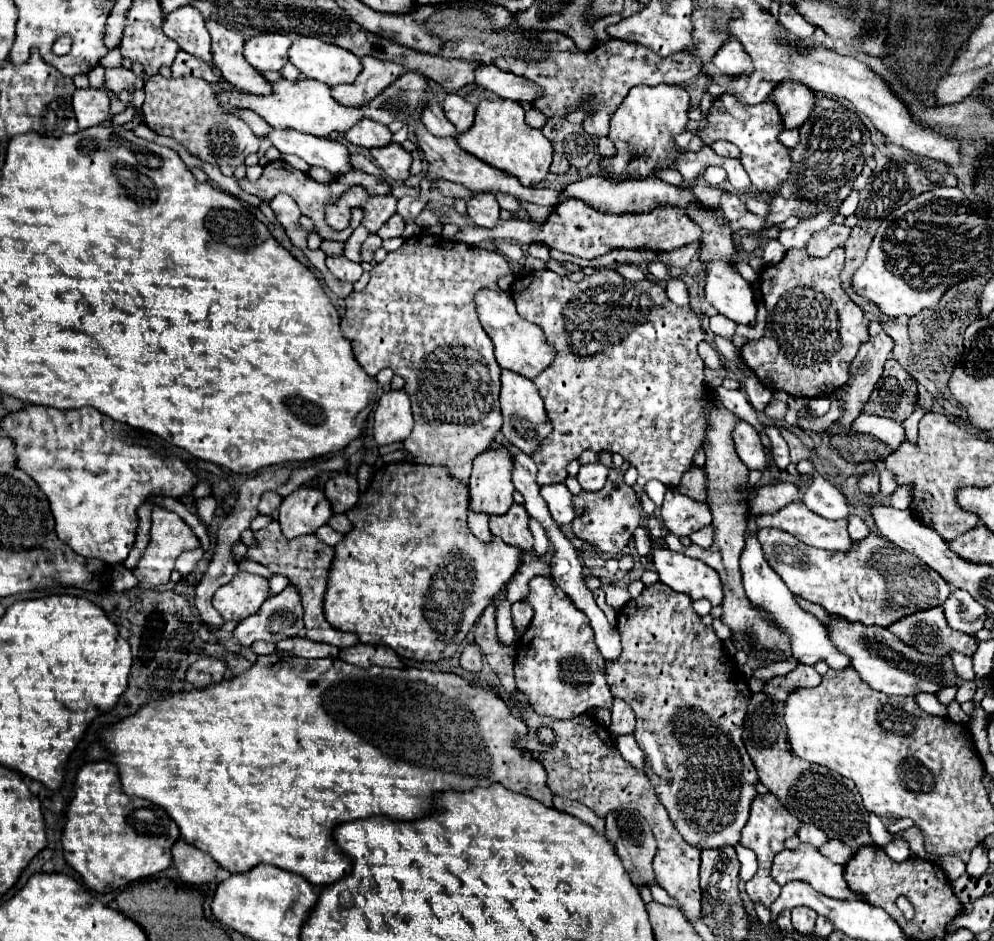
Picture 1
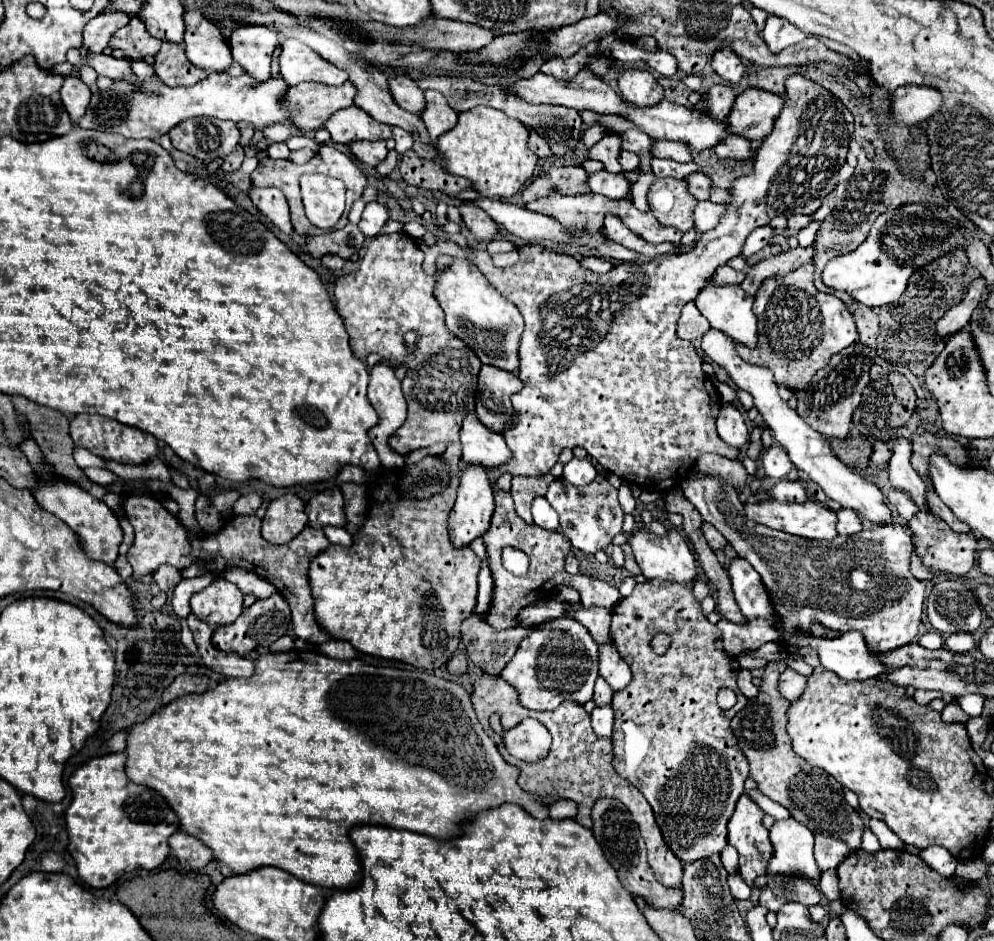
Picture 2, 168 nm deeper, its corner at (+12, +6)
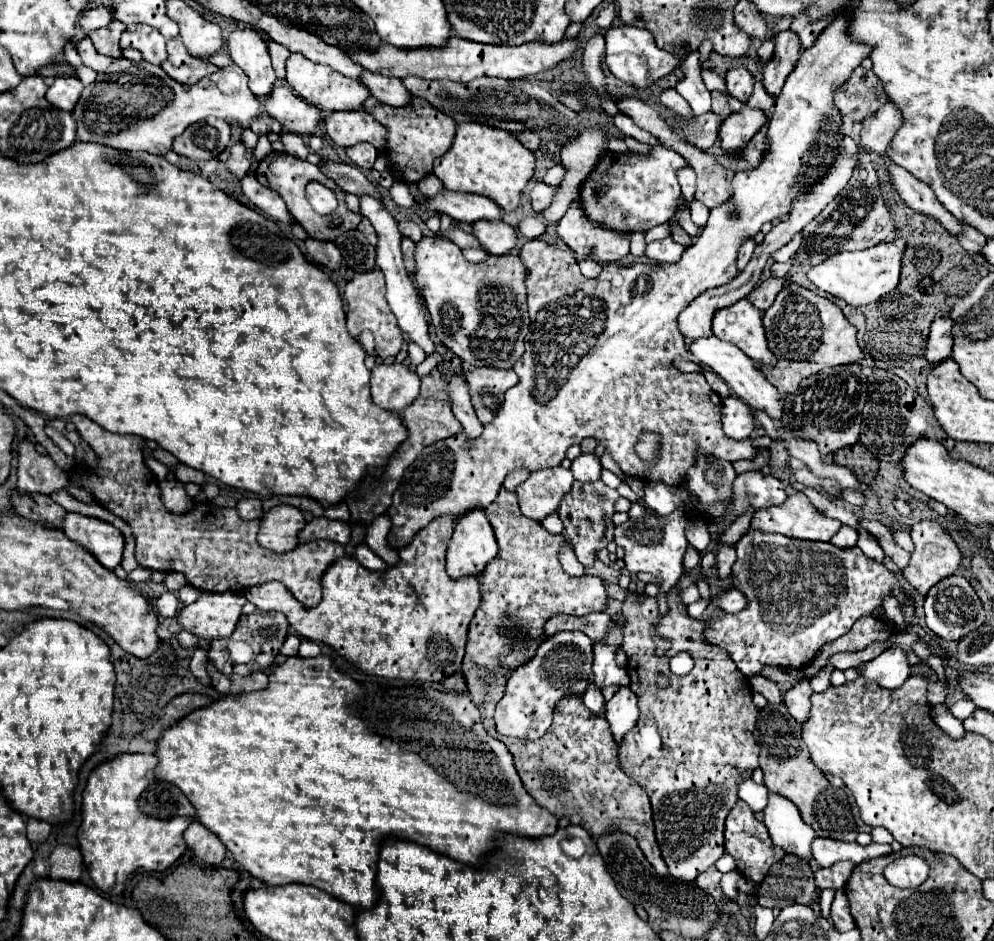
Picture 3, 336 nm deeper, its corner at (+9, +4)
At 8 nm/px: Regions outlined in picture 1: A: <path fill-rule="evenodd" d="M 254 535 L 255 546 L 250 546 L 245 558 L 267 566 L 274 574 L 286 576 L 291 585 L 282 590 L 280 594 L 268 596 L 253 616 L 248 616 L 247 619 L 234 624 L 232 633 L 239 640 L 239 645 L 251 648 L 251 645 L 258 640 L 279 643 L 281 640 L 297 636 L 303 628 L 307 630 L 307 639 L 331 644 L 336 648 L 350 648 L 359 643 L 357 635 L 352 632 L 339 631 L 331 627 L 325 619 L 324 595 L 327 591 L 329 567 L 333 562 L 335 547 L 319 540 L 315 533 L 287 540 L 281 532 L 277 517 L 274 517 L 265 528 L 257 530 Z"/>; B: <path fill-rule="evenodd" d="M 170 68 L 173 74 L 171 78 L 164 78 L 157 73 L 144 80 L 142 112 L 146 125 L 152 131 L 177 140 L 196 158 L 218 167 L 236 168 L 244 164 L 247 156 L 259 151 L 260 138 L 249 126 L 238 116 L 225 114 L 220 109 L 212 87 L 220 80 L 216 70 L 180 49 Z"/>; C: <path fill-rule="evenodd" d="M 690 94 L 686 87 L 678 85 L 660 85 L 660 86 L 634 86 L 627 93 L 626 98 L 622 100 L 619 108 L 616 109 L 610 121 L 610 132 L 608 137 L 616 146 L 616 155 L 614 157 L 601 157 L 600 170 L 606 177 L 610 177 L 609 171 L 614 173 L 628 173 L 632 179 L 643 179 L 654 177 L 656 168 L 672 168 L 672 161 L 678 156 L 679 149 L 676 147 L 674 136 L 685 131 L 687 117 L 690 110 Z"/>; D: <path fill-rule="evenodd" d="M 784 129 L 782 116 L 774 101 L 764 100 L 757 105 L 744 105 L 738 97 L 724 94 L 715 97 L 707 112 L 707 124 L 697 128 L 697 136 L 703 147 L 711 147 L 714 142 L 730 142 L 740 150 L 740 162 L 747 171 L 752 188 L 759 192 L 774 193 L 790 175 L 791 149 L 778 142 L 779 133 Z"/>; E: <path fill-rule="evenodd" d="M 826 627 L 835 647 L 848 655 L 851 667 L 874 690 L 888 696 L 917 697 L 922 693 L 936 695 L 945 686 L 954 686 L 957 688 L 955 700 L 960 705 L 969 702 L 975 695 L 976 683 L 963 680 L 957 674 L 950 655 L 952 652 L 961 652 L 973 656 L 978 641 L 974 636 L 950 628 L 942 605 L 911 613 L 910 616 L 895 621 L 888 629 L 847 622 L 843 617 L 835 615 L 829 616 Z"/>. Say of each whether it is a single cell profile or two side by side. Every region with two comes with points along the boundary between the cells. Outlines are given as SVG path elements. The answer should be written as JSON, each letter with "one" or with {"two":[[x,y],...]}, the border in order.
{"A":{"two":[[291,585],[300,595],[304,627]]},"B":{"two":[[172,77],[199,77],[211,85]]},"C":"one","D":"one","E":{"two":[[888,629],[918,651],[936,655],[939,658],[949,655]]}}

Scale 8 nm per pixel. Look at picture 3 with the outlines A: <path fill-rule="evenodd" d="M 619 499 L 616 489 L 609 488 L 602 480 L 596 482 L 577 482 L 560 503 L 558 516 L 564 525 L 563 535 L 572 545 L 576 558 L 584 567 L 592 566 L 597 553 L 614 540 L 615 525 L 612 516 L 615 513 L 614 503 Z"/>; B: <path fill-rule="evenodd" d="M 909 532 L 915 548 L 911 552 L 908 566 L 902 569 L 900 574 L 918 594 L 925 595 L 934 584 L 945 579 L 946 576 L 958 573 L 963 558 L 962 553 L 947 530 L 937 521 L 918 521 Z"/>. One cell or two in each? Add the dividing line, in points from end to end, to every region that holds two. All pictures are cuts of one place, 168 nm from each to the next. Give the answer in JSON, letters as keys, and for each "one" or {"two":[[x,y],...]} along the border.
{"A":"one","B":"one"}

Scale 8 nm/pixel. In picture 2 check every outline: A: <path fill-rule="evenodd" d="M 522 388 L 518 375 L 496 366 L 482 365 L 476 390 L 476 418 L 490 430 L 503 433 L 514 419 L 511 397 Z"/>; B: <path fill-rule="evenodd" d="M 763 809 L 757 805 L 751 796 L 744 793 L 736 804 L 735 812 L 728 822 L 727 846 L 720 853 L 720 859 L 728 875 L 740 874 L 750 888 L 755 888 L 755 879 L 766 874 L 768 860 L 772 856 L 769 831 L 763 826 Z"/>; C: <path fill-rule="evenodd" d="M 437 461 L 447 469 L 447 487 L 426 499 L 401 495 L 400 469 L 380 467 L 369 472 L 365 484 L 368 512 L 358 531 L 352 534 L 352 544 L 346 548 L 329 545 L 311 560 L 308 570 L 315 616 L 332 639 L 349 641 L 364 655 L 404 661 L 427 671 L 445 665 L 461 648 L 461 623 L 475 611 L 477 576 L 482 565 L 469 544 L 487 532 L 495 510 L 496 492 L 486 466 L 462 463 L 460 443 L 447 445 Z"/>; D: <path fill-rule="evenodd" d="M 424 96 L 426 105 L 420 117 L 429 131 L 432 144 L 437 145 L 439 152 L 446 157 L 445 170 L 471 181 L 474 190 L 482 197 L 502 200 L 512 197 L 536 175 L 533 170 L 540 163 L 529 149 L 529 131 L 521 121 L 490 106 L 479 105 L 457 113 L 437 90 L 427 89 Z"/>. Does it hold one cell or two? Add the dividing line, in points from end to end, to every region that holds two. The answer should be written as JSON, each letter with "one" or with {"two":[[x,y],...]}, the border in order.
{"A":"one","B":{"two":[[727,843],[738,852],[738,872]]},"C":{"two":[[463,464],[454,504],[447,516],[447,528],[449,539],[456,546],[468,545]]},"D":{"two":[[458,113],[456,123],[445,131],[435,143]]}}

